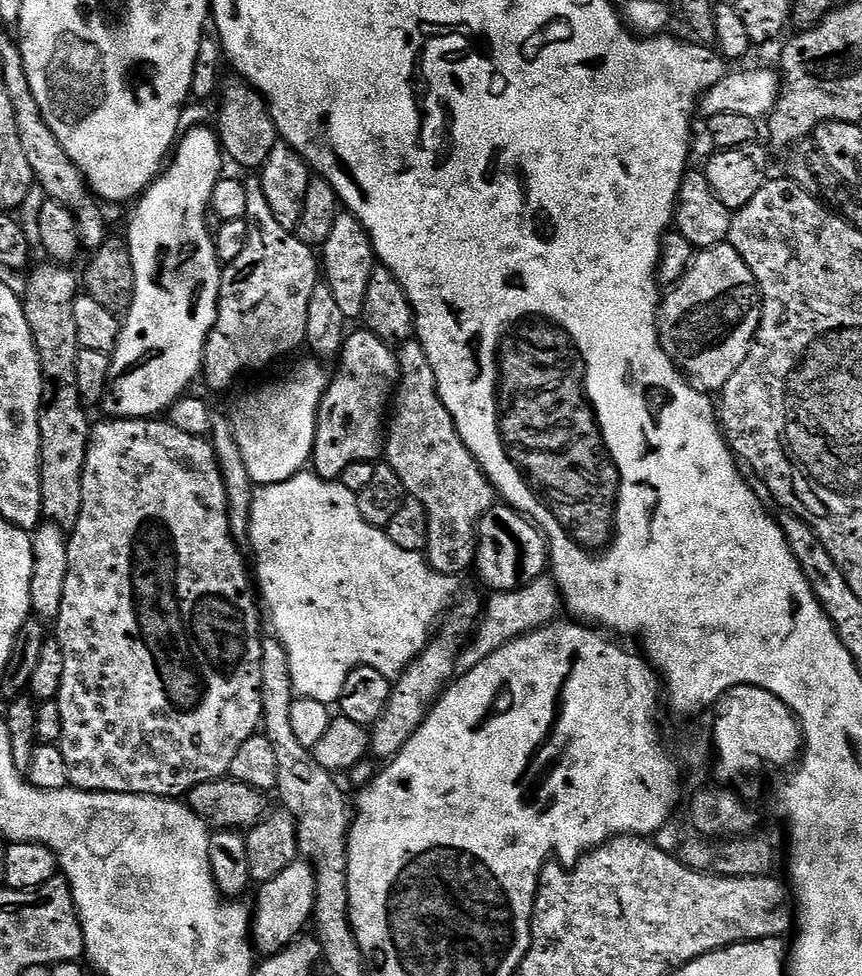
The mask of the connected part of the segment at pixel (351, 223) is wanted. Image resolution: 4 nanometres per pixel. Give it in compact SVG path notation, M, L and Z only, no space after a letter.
M341 211L340 216L334 218L330 238L326 238L322 246L322 276L330 286L330 291L334 293L342 314L349 321L359 321L363 317L366 285L370 283L370 274L377 264L376 251L372 248L368 232L362 226L362 222L358 222L358 218L351 212Z

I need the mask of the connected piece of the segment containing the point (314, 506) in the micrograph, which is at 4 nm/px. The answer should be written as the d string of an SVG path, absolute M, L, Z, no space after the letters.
M312 470L299 472L297 476L291 476L286 482L266 484L253 491L252 518L248 521L248 536L250 541L252 540L253 550L256 551L254 580L258 585L263 607L264 604L268 607L268 616L272 619L273 630L276 631L273 632L275 639L280 641L288 655L292 691L297 697L306 700L322 702L329 706L335 705L342 694L342 686L346 686L346 678L356 668L373 668L378 670L378 674L389 678L399 676L406 665L414 657L420 655L420 651L433 635L438 621L445 615L446 609L453 603L454 597L457 595L457 577L447 576L434 570L421 553L402 550L402 546L394 546L394 542L390 542L385 529L370 526L370 522L366 522L366 518L362 518L362 510L358 510L356 493L346 490L346 486L342 486L339 480L323 480Z

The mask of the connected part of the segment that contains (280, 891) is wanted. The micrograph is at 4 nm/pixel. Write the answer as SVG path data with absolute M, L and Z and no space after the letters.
M298 858L290 866L286 866L286 870L282 870L282 874L278 874L278 878L270 878L269 880L263 881L259 885L260 893L256 896L256 908L254 904L254 911L250 916L250 939L252 942L252 947L261 957L267 958L270 956L277 956L282 950L286 950L294 941L299 940L302 933L305 931L304 927L309 927L310 921L312 919L312 910L314 908L314 902L316 901L316 872L312 869L312 865L308 863L307 860L303 858Z

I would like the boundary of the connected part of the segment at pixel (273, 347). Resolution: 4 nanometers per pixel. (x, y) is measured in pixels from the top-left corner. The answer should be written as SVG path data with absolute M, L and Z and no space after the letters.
M252 178L247 181L248 197L246 198L246 219L248 222L248 241L246 250L234 258L221 271L220 274L220 301L216 311L216 321L212 327L212 333L208 335L208 341L204 343L204 367L202 369L203 379L208 379L208 384L216 392L224 392L239 376L244 376L247 372L256 372L259 368L264 368L267 364L272 364L275 360L280 360L283 356L291 354L295 348L303 349L305 347L304 339L306 338L306 310L310 307L310 294L314 294L314 286L318 282L318 256L311 248L307 248L304 243L296 237L295 232L288 232L282 226L278 226L278 218L270 211L270 204L266 202L266 194L260 189L259 179Z

